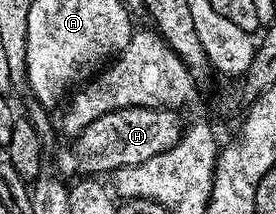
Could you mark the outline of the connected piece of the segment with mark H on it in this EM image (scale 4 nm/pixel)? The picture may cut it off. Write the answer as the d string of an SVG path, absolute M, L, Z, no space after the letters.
M145 107L120 108L100 115L74 137L72 148L67 146L56 154L56 173L65 178L101 176L103 172L111 174L115 169L141 165L178 143L183 131L179 116L176 109Z

